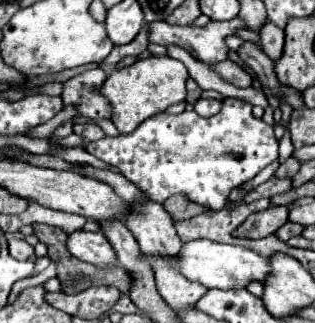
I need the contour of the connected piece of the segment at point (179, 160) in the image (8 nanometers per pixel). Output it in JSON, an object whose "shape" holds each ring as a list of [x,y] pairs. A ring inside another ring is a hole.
{"shape":[[[225,99],[219,115],[209,119],[199,117],[195,111],[179,115],[157,113],[145,119],[133,133],[87,143],[85,151],[119,167],[155,203],[183,193],[191,203],[203,205],[211,213],[225,207],[231,189],[253,179],[279,157],[273,127],[255,119],[251,103],[243,99]]]}

